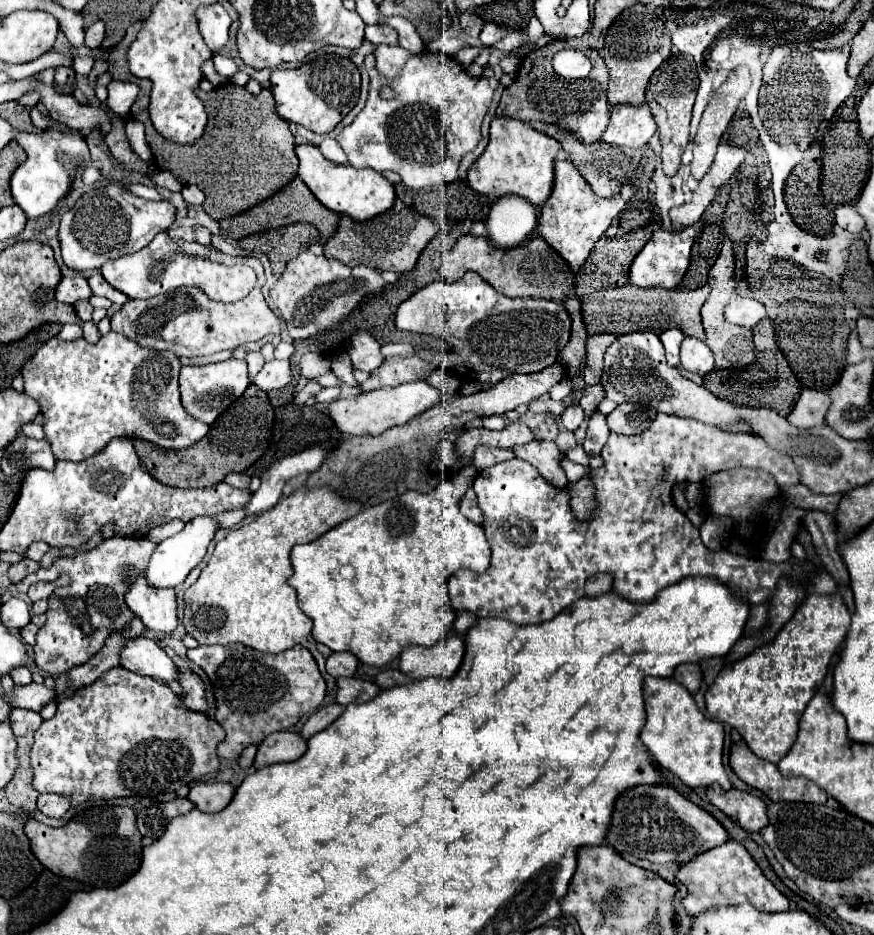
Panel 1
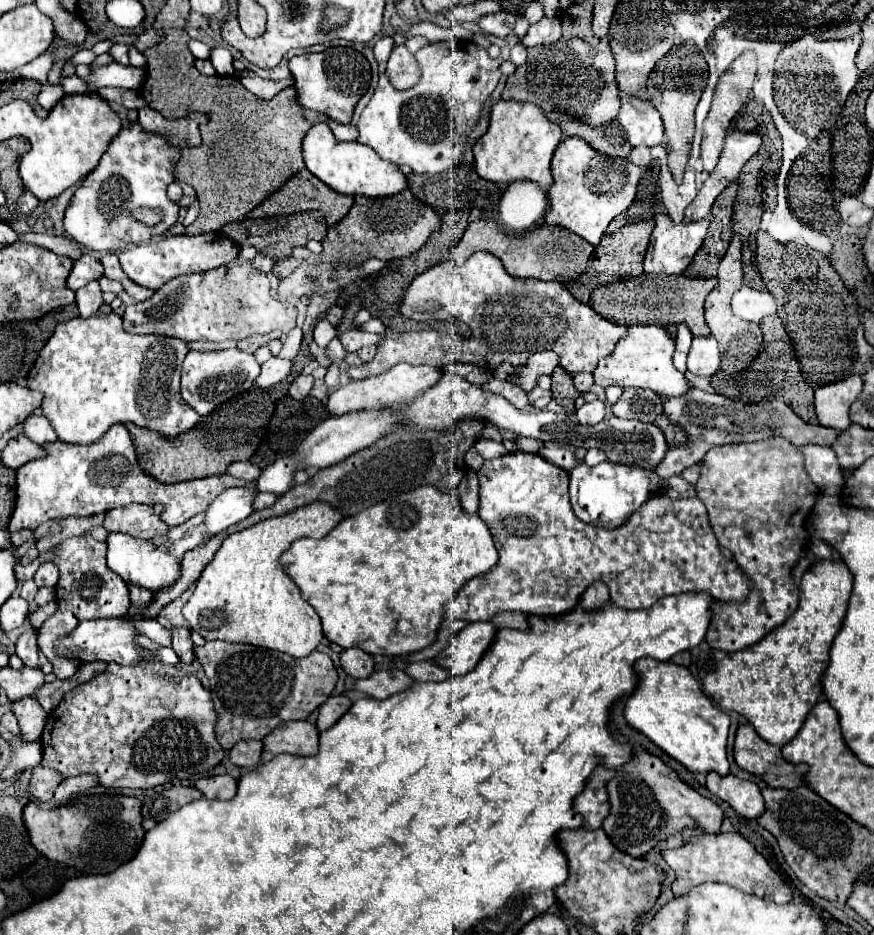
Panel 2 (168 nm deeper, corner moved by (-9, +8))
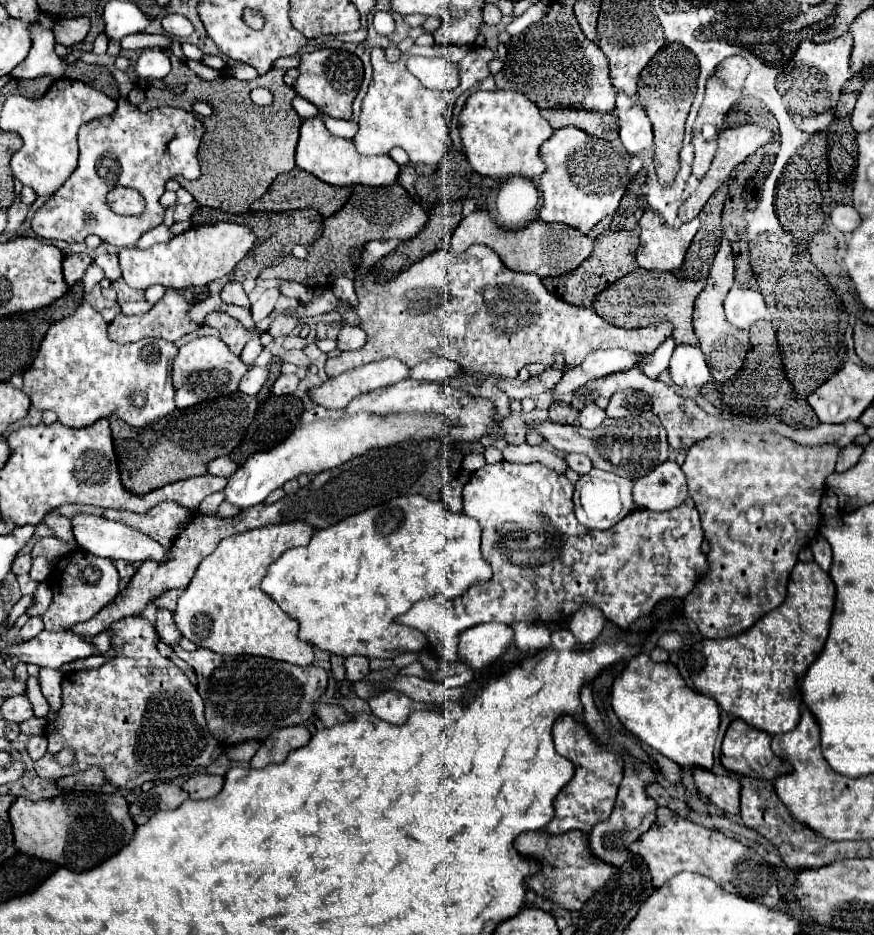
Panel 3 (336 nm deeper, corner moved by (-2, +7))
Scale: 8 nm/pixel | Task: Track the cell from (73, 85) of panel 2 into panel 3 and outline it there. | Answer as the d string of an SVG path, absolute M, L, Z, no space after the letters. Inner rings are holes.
M34 21L30 25L30 35L32 35L30 53L12 71L12 77L36 79L40 75L50 75L54 79L62 79L68 65L54 53L54 35L52 35L52 31L42 27L40 21Z

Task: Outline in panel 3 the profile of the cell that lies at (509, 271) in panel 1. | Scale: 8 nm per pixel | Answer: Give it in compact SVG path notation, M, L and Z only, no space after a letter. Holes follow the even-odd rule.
M474 211L466 215L454 229L450 249L454 253L462 253L474 243L482 243L494 249L508 269L536 273L540 277L558 277L574 271L594 249L592 239L574 227L566 227L562 223L544 223L536 219L520 229L504 229L496 221L492 221L488 211Z

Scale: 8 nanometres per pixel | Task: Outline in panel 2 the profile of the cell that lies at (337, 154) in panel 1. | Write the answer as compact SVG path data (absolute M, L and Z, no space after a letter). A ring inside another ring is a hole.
M329 120L329 128L333 130L335 138L339 142L353 142L357 138L357 128L355 126L347 126L347 124L337 124L333 120Z

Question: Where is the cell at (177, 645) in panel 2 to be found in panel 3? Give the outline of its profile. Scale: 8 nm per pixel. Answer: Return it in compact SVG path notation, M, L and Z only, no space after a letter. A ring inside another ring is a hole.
M156 609L156 631L164 643L174 647L174 643L180 641L180 631L174 625L172 613L168 609Z

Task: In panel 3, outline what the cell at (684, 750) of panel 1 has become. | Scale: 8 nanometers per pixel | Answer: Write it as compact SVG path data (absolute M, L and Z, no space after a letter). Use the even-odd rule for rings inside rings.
M648 653L632 657L612 685L612 709L622 725L678 765L710 769L720 709L708 695L692 691L672 663L654 663Z

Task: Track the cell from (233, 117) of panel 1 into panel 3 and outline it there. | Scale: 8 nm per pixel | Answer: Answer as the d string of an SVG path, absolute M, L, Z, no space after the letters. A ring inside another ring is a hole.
M166 49L172 61L172 71L164 77L164 83L168 85L186 85L186 91L182 95L174 95L172 91L164 89L146 89L146 101L138 105L140 111L150 111L154 107L171 106L180 107L188 112L192 111L192 105L196 99L206 101L214 107L214 115L204 121L204 137L200 143L198 159L202 167L202 175L196 181L186 181L184 177L176 177L176 181L192 193L196 203L200 207L212 207L220 209L232 215L246 213L248 207L260 199L270 183L296 167L294 163L294 149L298 141L300 131L300 115L292 107L292 99L296 91L288 85L284 85L284 69L272 69L270 73L256 77L252 81L238 81L228 75L220 75L214 81L200 79L194 71L190 71L178 57L172 55L170 49ZM254 87L264 87L274 95L272 105L260 107L250 101L250 91Z

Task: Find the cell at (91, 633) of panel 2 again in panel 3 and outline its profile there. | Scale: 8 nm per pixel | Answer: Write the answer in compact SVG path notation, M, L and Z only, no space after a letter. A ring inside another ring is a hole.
M42 631L30 641L12 643L4 653L22 663L34 663L38 667L58 669L64 663L96 655L90 639L84 639L72 631Z

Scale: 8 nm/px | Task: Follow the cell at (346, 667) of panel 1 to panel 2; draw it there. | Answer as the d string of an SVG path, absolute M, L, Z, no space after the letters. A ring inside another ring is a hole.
M347 648L341 652L341 668L353 678L367 678L373 672L373 658L361 648Z

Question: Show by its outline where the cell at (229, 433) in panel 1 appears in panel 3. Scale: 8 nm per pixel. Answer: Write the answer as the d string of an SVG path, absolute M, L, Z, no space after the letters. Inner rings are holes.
M236 391L226 397L204 401L188 409L176 409L174 415L140 429L124 423L118 415L110 415L108 421L124 489L134 495L146 495L168 483L194 475L204 475L206 463L216 457L228 455L234 447L238 447L256 415L256 409L256 397L242 395L240 391Z

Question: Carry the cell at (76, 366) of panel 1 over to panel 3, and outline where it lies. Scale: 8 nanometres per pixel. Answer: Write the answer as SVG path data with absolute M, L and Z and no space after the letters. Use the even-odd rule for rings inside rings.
M84 301L72 317L54 323L46 331L32 367L24 373L22 391L32 399L32 405L40 411L56 411L58 421L68 427L88 427L108 415L118 415L134 427L144 427L154 419L162 419L162 415L170 415L176 409L170 371L178 347L164 339L142 339L136 343L118 345L108 339L106 327L108 325L102 315L88 301Z

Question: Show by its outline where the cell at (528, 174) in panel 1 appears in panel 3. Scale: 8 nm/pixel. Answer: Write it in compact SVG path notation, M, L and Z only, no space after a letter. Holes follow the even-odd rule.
M498 89L474 91L460 111L458 123L464 153L476 173L498 179L506 179L510 175L522 175L534 181L540 179L544 163L538 157L538 149L554 131L526 95Z

